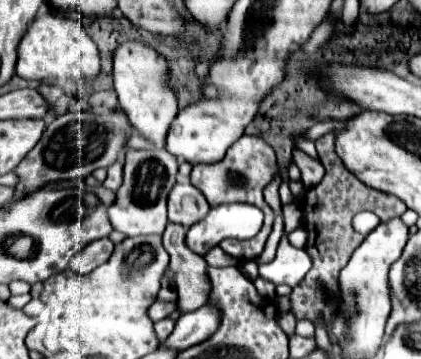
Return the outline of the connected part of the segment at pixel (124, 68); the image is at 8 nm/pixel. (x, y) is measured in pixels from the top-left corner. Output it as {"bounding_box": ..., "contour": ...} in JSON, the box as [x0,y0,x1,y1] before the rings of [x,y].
{"bounding_box":[113,41,177,149],"contour":[[[129,41],[117,47],[115,51],[115,63],[113,63],[113,75],[115,75],[115,91],[119,97],[121,111],[127,115],[131,127],[145,137],[153,147],[163,149],[165,137],[169,131],[171,121],[177,117],[177,97],[169,89],[169,71],[165,59],[153,49],[137,41]]]}

